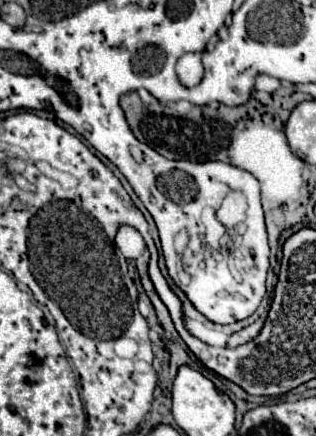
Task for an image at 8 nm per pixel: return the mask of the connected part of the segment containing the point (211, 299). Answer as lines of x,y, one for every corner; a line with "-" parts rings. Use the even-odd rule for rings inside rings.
50,83
50,109
56,117
72,125
96,151
120,169
154,217
168,273
192,305
214,323
234,323
250,317
266,293
264,283
270,255
258,179
252,173
222,161
192,163
162,157
152,147
136,141
118,99
120,95
98,95
98,103
82,103
82,95
74,95
70,83
-
230,189
244,191
246,195
246,225
230,231
226,249
210,249
204,241
202,211
204,207
218,207
-
178,233
182,237
180,241
176,241

